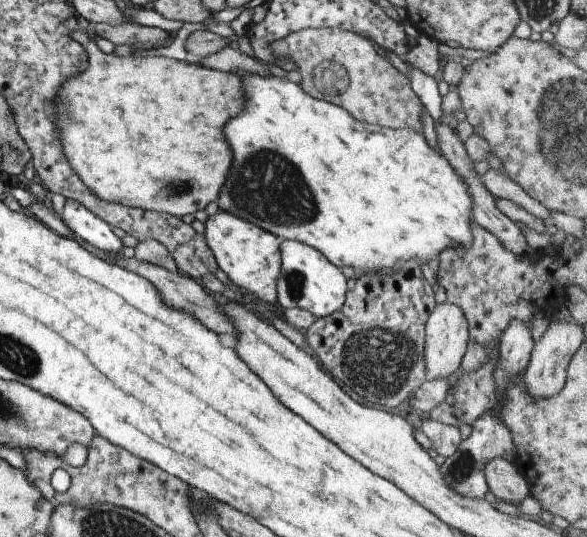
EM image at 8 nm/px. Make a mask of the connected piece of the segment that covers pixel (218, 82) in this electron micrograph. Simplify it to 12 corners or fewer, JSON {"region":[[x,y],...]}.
{"region":[[105,54],[55,93],[101,201],[185,219],[225,179],[235,72]]}

